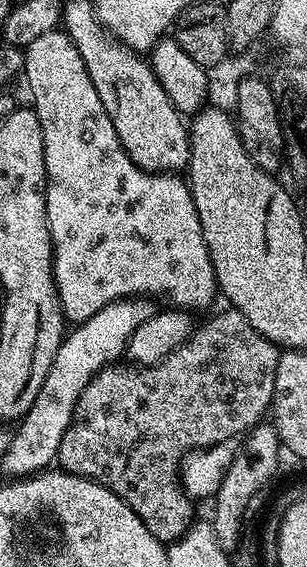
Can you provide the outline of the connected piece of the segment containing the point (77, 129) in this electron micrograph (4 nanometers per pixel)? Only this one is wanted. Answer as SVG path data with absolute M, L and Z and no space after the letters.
M56 28L49 32L43 32L41 36L38 36L30 42L29 46L24 47L25 51L25 68L23 71L23 82L29 85L29 94L33 97L31 102L31 109L35 112L35 116L39 120L39 128L43 132L43 156L45 157L45 199L47 200L47 224L49 225L49 231L53 237L53 279L57 285L57 296L59 298L59 304L61 305L61 312L65 316L66 323L80 324L86 322L91 316L95 316L95 312L99 312L101 308L116 302L119 298L132 298L134 296L152 296L154 299L166 298L170 307L186 312L194 312L193 310L205 310L213 302L213 297L218 297L219 291L217 289L217 277L213 271L213 262L209 258L207 252L207 244L203 240L203 228L199 224L199 212L195 212L195 204L193 203L193 197L189 191L189 183L184 177L178 176L176 173L170 172L167 174L150 174L148 170L140 170L131 160L131 156L127 156L127 152L123 148L123 144L119 140L119 136L115 132L115 124L111 124L111 116L107 116L107 108L103 108L103 100L99 100L99 92L95 92L95 84L91 84L91 76L87 76L87 68L83 64L83 56L79 56L79 48L75 48L75 44L69 39L68 34L64 29Z

